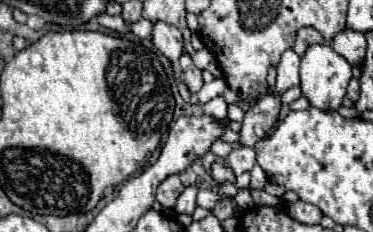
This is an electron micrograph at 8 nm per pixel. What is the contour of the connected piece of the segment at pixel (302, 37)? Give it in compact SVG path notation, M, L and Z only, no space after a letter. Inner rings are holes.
M303 27L303 29L299 29L299 33L297 33L293 51L301 57L301 55L305 53L305 49L307 49L309 45L313 45L313 43L325 43L325 39L321 37L321 33L319 33L317 29L313 29L313 27Z

